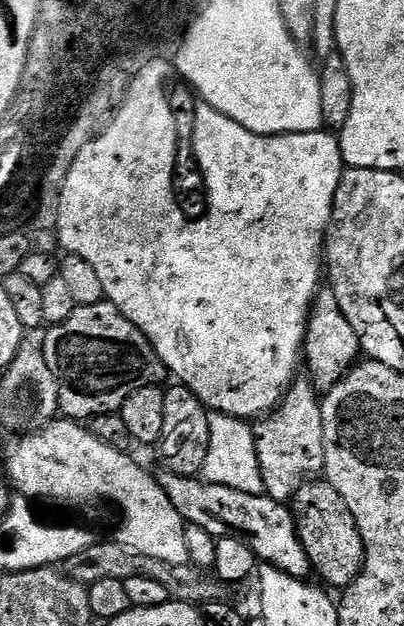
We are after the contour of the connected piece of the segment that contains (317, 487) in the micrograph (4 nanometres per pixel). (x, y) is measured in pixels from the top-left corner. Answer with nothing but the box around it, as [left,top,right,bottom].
[292,478,366,590]

